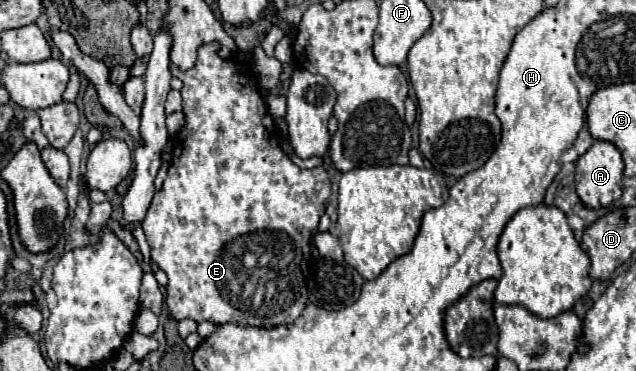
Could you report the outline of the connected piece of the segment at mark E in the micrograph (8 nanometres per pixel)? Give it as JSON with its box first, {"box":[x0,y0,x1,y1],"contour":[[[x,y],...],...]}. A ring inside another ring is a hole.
{"box":[143,43,331,327],"contour":[[[211,43],[211,45],[203,45],[199,49],[199,57],[193,69],[189,71],[179,71],[177,67],[171,67],[171,73],[175,77],[179,77],[183,81],[183,113],[185,113],[185,125],[183,129],[175,135],[173,139],[173,159],[171,159],[171,167],[169,167],[169,175],[163,183],[163,189],[159,193],[155,193],[147,215],[143,219],[143,231],[147,235],[149,247],[151,247],[151,259],[159,265],[159,269],[163,269],[169,277],[169,285],[167,285],[167,307],[169,313],[181,321],[181,319],[193,319],[193,321],[211,321],[215,325],[219,323],[237,323],[237,325],[253,325],[253,327],[275,327],[275,325],[283,325],[283,323],[293,323],[301,311],[305,309],[307,303],[307,285],[305,285],[305,275],[303,275],[303,265],[309,261],[311,257],[311,247],[309,241],[313,237],[313,231],[317,231],[319,225],[319,217],[325,211],[325,203],[327,197],[331,195],[331,181],[327,171],[319,165],[315,169],[299,169],[295,163],[291,163],[291,159],[283,153],[283,149],[279,147],[279,141],[275,137],[275,123],[273,117],[269,115],[263,97],[259,95],[257,89],[257,77],[253,73],[235,73],[235,63],[229,59],[221,59],[217,55],[219,45]]]}

